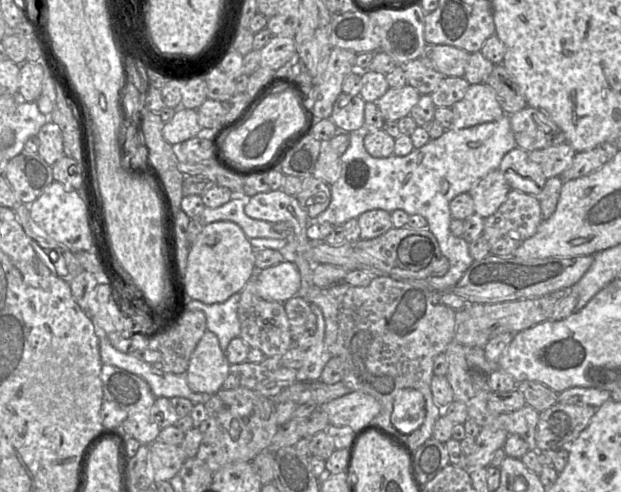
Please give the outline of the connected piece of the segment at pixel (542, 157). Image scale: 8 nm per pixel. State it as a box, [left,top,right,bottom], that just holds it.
[529,143,576,179]

